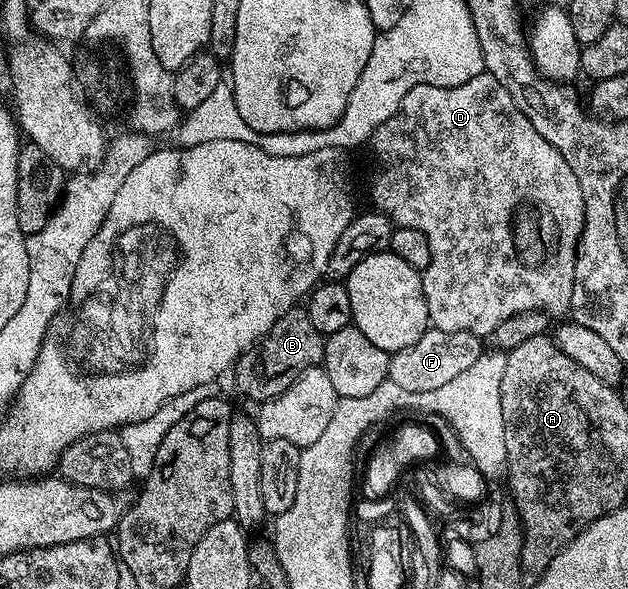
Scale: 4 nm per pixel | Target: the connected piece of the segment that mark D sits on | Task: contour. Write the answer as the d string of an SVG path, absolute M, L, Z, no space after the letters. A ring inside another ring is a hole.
M481 70L474 78L470 78L470 82L462 82L462 86L450 86L443 88L442 86L430 86L429 84L419 84L410 89L402 98L402 102L398 106L398 110L390 118L386 118L386 122L382 122L374 131L370 141L370 149L372 148L372 204L371 207L375 211L382 212L384 215L392 219L395 227L410 226L410 230L422 230L422 234L426 234L426 242L430 242L430 266L426 266L423 272L424 278L424 297L426 298L426 306L428 307L428 323L431 327L442 330L443 332L469 332L481 338L491 337L492 332L499 323L506 321L512 315L522 314L523 311L539 310L544 302L556 302L552 298L548 290L548 280L542 276L544 272L548 274L548 270L520 270L516 268L514 260L512 260L512 248L510 248L510 222L513 220L513 207L522 196L530 196L530 200L536 200L548 214L550 214L550 224L548 230L554 230L556 236L568 236L572 234L582 234L584 229L584 203L582 202L582 186L578 186L578 178L574 174L574 170L570 170L570 166L566 162L566 158L562 158L562 154L554 146L550 146L550 142L546 142L546 138L542 138L542 134L538 134L538 130L534 130L534 126L528 121L528 116L522 114L522 110L518 110L518 106L514 106L514 98L510 98L510 94L506 94L506 86L502 86L502 82L498 82L498 78L494 78L491 74ZM494 254L498 256L496 266L500 268L500 272L494 272Z

